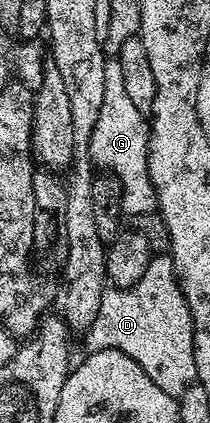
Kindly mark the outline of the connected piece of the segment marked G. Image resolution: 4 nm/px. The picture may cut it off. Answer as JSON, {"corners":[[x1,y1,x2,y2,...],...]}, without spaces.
{"corners":[[119,60,106,61,106,96,102,100,102,110,98,112,98,122,94,124,92,133,92,161,101,171,113,174,122,184,122,211,125,215,135,216,158,210,148,167,149,133,149,119,138,112,137,106,126,93,122,64]]}

